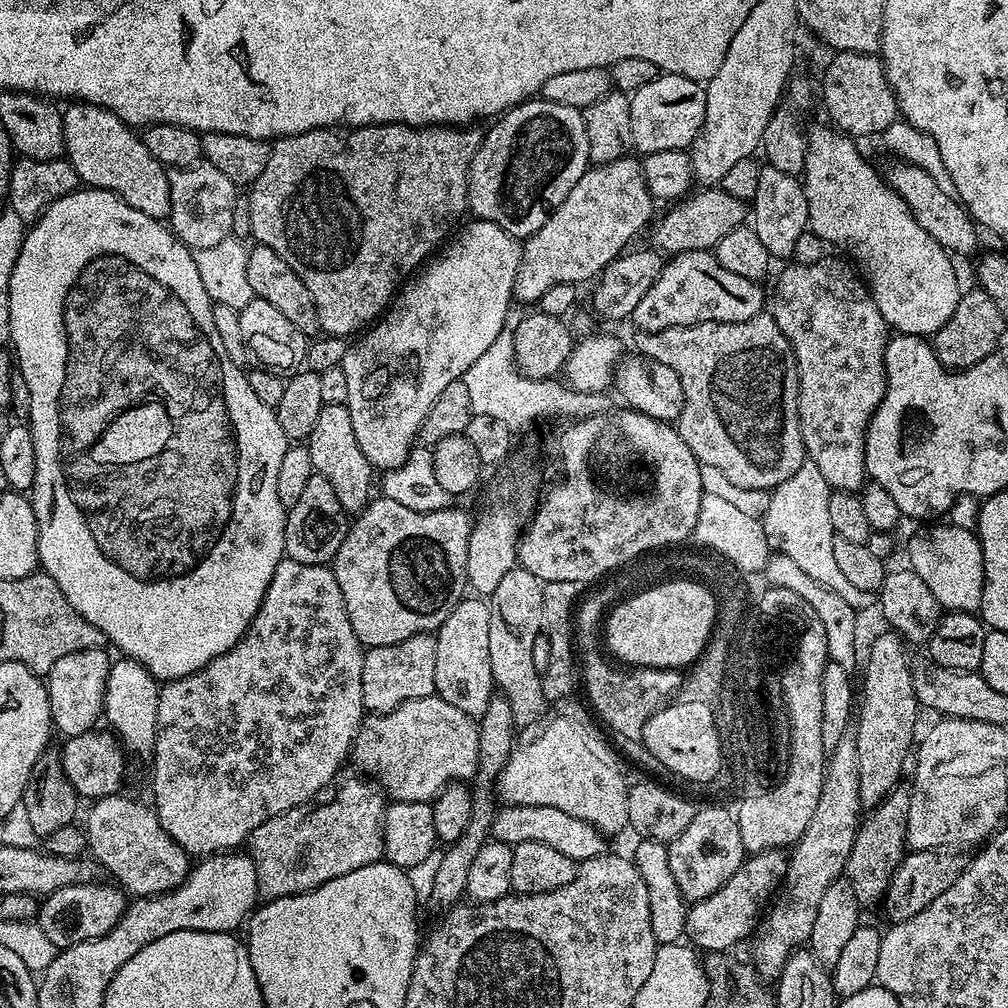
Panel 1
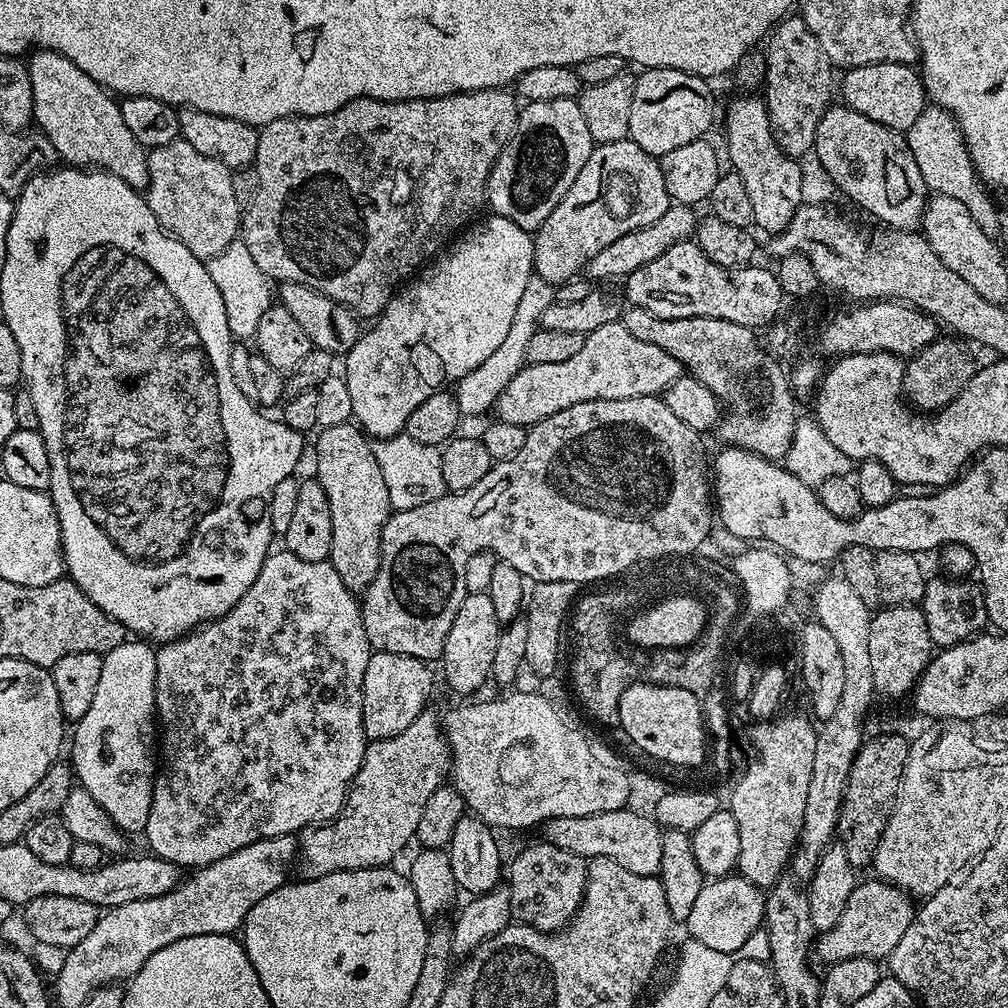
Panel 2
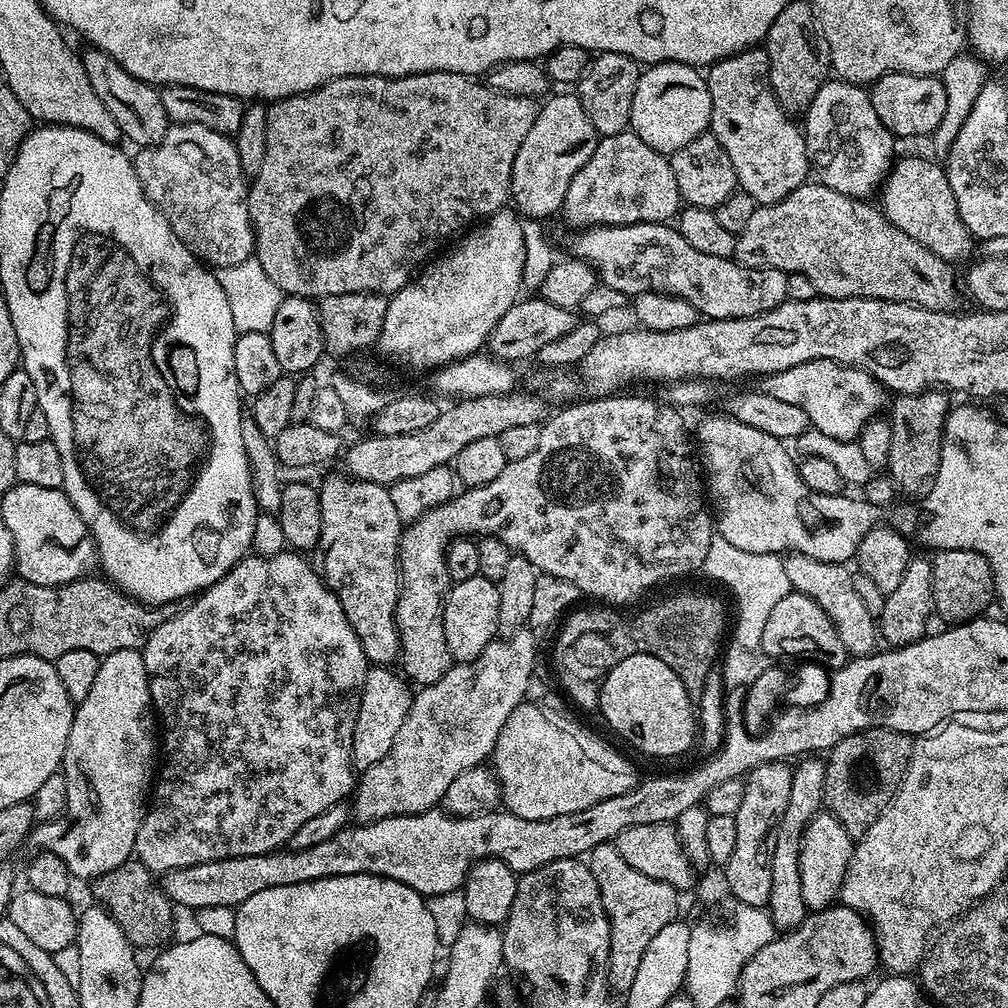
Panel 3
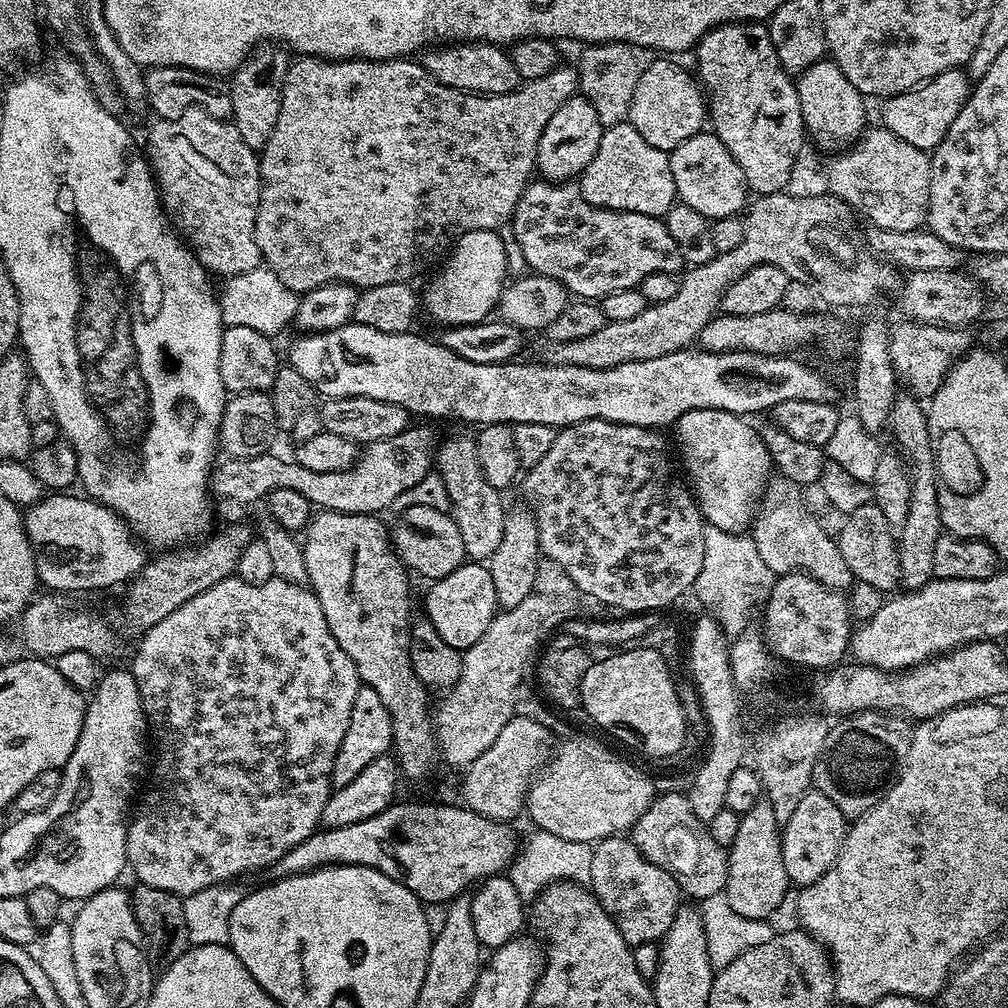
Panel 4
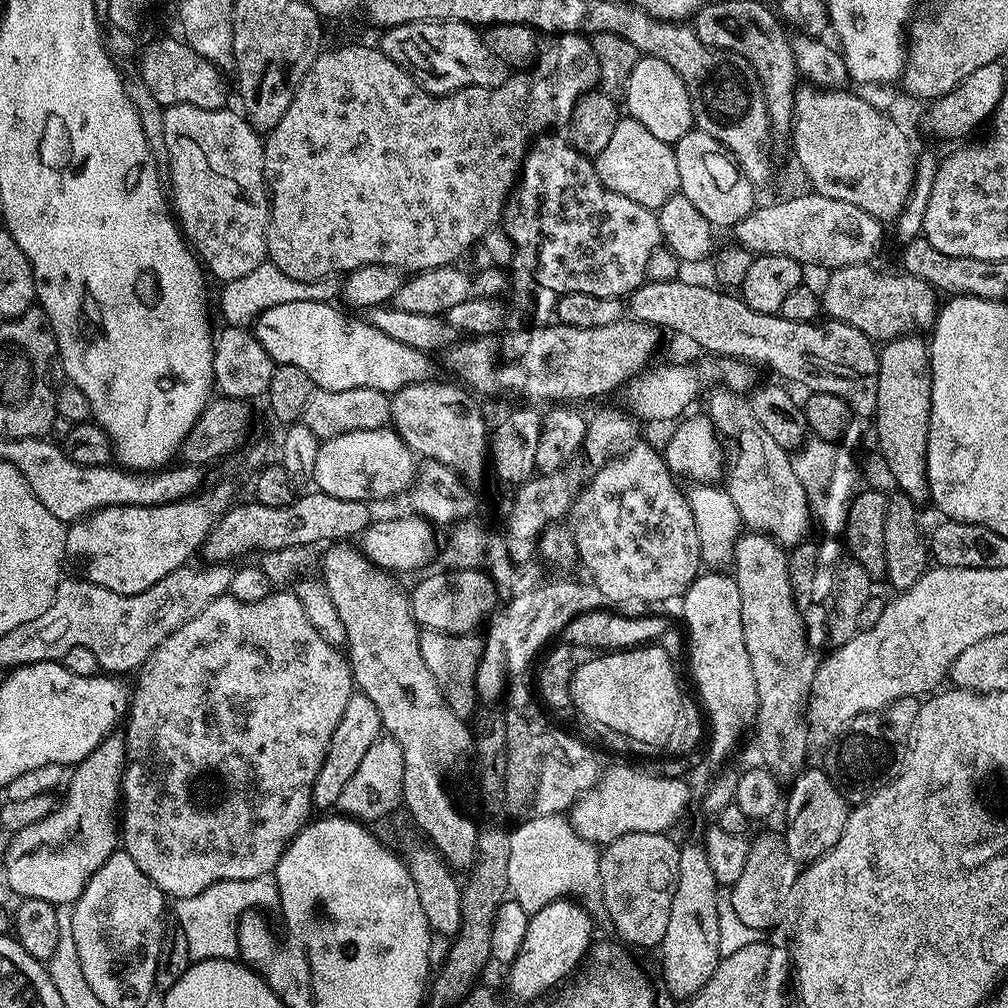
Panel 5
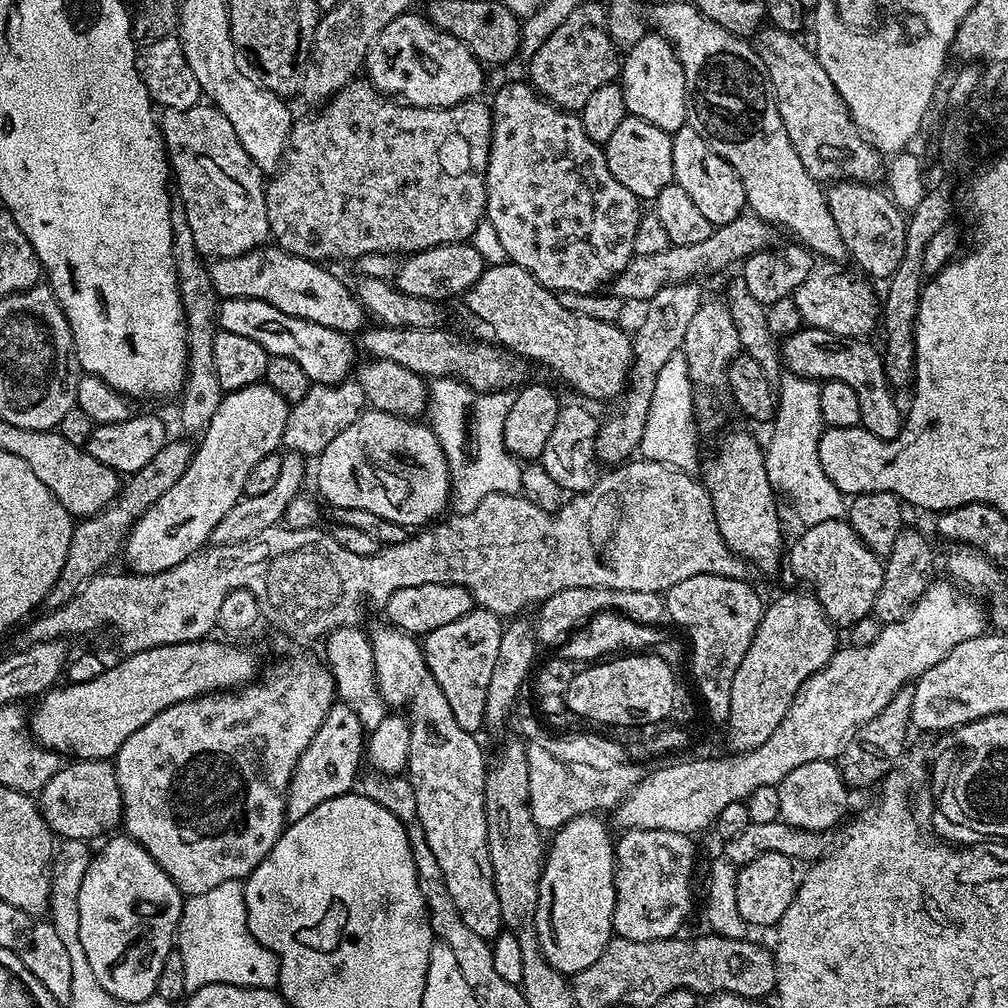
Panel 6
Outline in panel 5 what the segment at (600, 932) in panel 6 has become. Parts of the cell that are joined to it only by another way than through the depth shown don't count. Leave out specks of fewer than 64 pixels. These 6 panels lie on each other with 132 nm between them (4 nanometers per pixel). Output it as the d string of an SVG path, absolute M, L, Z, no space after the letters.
M568 898L558 899L529 915L526 938L522 938L522 950L518 950L507 969L508 988L518 999L532 1000L542 992L550 991L559 980L567 981L589 955L594 943L594 921L587 907L579 908L576 904L580 905Z

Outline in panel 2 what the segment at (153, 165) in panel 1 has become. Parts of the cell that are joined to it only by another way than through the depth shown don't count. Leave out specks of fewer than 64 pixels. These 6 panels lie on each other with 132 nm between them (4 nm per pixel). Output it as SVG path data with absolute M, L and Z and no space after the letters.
M33 51L26 63L34 98L34 124L48 137L57 157L65 165L109 172L132 188L147 189L148 152L138 138L130 134L117 97L109 94L103 84L94 82L90 74L82 74L70 58L57 52Z

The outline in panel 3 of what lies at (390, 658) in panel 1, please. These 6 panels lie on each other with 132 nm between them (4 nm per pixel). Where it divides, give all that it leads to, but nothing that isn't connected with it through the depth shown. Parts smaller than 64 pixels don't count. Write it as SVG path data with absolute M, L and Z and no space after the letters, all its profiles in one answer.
M372 666L366 674L366 682L360 695L358 718L354 722L353 769L363 770L374 766L374 762L382 762L382 758L390 754L394 738L398 738L398 730L402 730L402 722L406 722L406 714L412 705L414 692L409 681L399 671L392 671L396 670L388 666Z

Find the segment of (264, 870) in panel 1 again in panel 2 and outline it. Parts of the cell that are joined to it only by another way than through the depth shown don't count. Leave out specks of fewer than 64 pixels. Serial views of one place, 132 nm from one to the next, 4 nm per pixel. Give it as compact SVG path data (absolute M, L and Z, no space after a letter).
M425 710L422 714L418 714L418 718L414 718L414 722L410 722L410 726L406 726L406 730L402 730L402 734L398 734L394 738L386 738L385 740L373 740L365 747L364 761L358 770L356 777L352 779L352 787L348 789L348 799L344 802L344 807L339 816L331 822L325 822L319 826L309 826L299 833L298 843L296 845L296 862L294 865L295 871L300 871L298 874L300 880L317 880L323 876L329 876L335 872L349 872L355 868L383 868L393 863L392 859L407 846L408 843L413 843L416 831L418 830L418 821L422 819L422 810L426 810L426 802L430 802L430 798L434 794L434 790L442 787L440 780L449 775L450 772L450 753L448 751L448 740L444 736L442 720L439 715L435 716L432 710Z

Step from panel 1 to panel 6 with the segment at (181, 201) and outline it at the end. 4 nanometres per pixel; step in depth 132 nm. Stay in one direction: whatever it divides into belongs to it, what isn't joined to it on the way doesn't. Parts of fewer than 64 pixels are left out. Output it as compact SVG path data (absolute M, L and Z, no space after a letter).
M201 102L195 108L178 110L169 108L159 117L160 133L164 136L164 151L168 153L174 188L185 204L186 219L194 234L194 243L204 258L234 258L261 247L269 239L268 215L266 214L265 177L260 167L242 150L234 126L222 113Z

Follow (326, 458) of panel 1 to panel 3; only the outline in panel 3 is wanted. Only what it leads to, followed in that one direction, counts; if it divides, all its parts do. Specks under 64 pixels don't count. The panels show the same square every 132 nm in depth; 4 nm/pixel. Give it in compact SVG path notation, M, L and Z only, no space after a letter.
M346 474L330 476L318 484L322 502L322 534L314 552L320 555L318 571L329 590L342 602L369 665L392 666L400 655L400 635L396 625L396 603L400 593L400 533L402 523L391 502L389 489L382 484L353 480Z

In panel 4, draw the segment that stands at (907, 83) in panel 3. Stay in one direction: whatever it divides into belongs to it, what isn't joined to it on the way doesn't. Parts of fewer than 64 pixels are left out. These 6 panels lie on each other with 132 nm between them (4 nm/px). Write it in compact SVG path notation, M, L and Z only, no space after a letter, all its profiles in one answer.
M963 67L951 68L938 74L932 80L925 80L906 92L897 92L883 101L884 109L880 112L879 123L890 134L898 134L902 142L918 146L925 150L937 148L950 130L950 122L958 118L958 110L968 100L970 77Z

